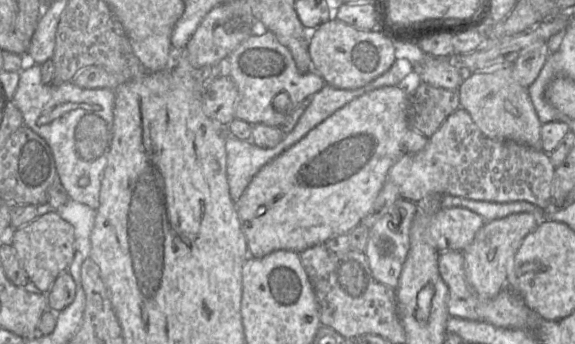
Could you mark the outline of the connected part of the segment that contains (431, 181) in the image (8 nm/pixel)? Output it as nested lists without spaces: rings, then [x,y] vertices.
[[[459,107],[451,113],[436,132],[428,138],[426,146],[417,153],[402,153],[387,173],[387,180],[395,183],[400,197],[414,203],[434,194],[463,197],[477,201],[508,203],[527,201],[541,209],[552,208],[551,185],[555,167],[549,154],[512,140],[493,140],[486,137],[473,122],[469,113]]]

